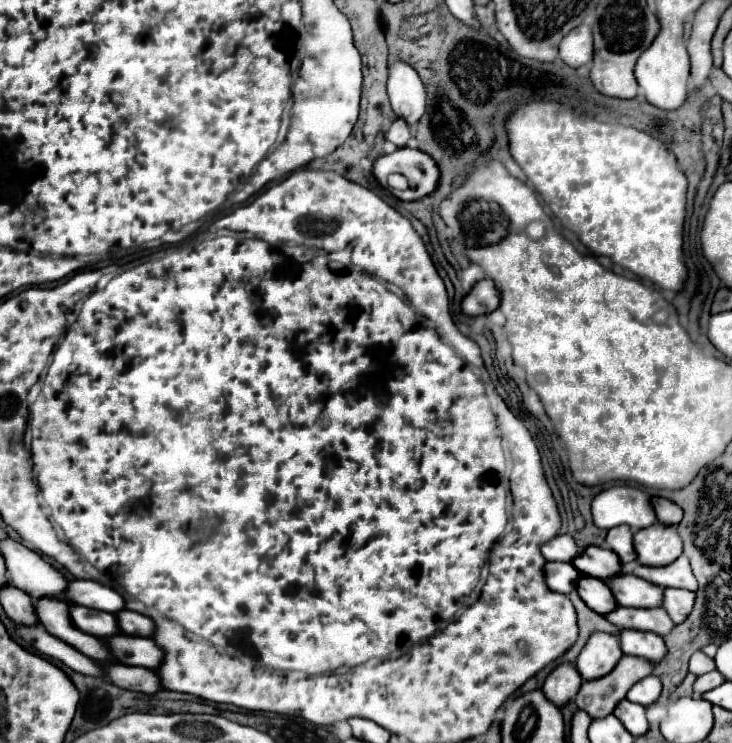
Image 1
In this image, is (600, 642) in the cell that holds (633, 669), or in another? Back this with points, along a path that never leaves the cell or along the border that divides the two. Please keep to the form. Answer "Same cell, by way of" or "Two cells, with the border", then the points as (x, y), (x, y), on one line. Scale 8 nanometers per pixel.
Two cells, with the border (583, 681), (604, 678), (604, 676), (607, 676), (614, 670), (620, 658), (625, 655)

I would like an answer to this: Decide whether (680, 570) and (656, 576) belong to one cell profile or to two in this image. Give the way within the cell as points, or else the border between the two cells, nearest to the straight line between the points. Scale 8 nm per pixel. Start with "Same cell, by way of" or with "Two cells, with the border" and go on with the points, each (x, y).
Same cell, by way of (668, 577)

